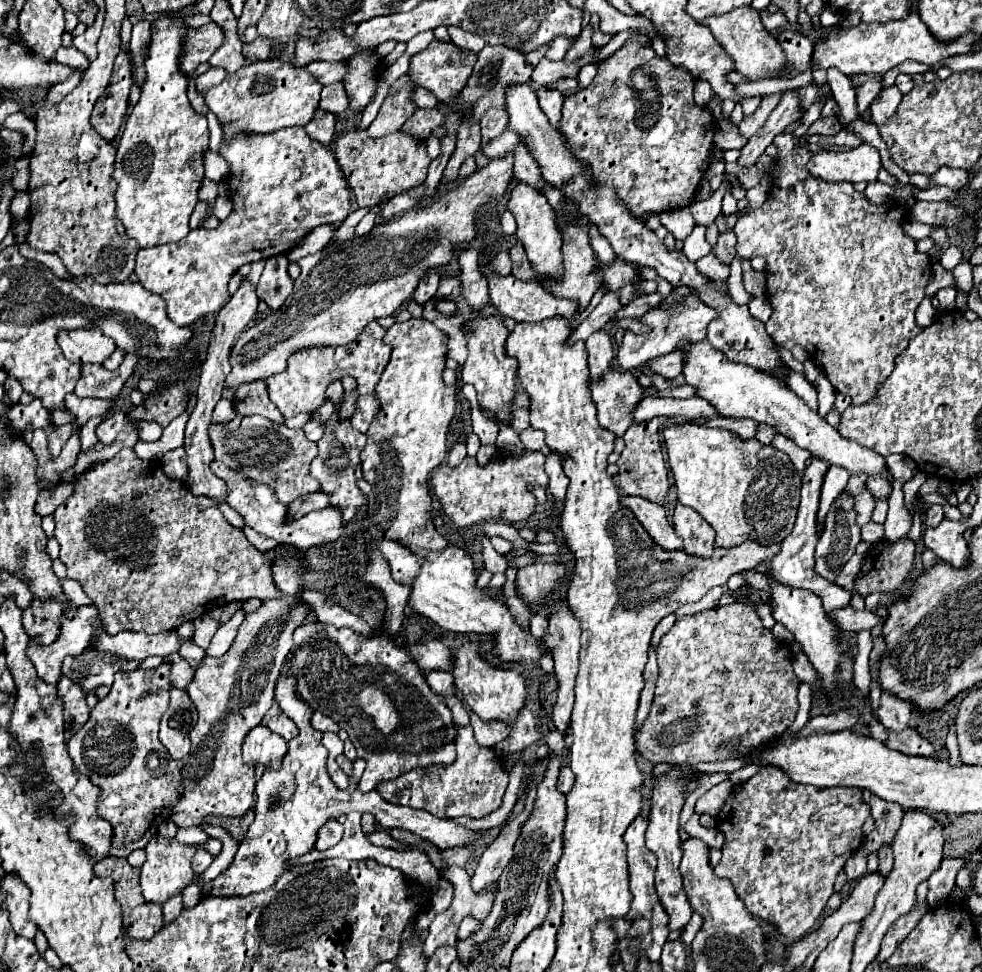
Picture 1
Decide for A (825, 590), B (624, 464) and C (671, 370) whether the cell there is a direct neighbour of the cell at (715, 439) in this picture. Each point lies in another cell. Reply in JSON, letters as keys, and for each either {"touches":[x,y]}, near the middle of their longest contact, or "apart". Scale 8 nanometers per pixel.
{"A":{"touches":[797,508]},"B":{"touches":[668,467]},"C":"apart"}

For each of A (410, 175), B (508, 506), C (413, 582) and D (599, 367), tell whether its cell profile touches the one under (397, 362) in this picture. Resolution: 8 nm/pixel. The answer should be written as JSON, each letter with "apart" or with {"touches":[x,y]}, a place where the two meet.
{"A":"apart","B":{"touches":[430,478]},"C":{"touches":[408,546]},"D":"apart"}

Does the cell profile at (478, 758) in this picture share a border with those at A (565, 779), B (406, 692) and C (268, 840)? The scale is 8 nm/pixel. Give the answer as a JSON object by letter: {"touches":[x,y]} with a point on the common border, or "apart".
{"A":"apart","B":{"touches":[427,765]},"C":{"touches":[443,817]}}

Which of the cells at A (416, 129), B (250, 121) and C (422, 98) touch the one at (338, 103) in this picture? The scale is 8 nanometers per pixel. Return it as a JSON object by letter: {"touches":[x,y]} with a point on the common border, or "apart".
{"A":"apart","B":{"touches":[319,95]},"C":"apart"}

